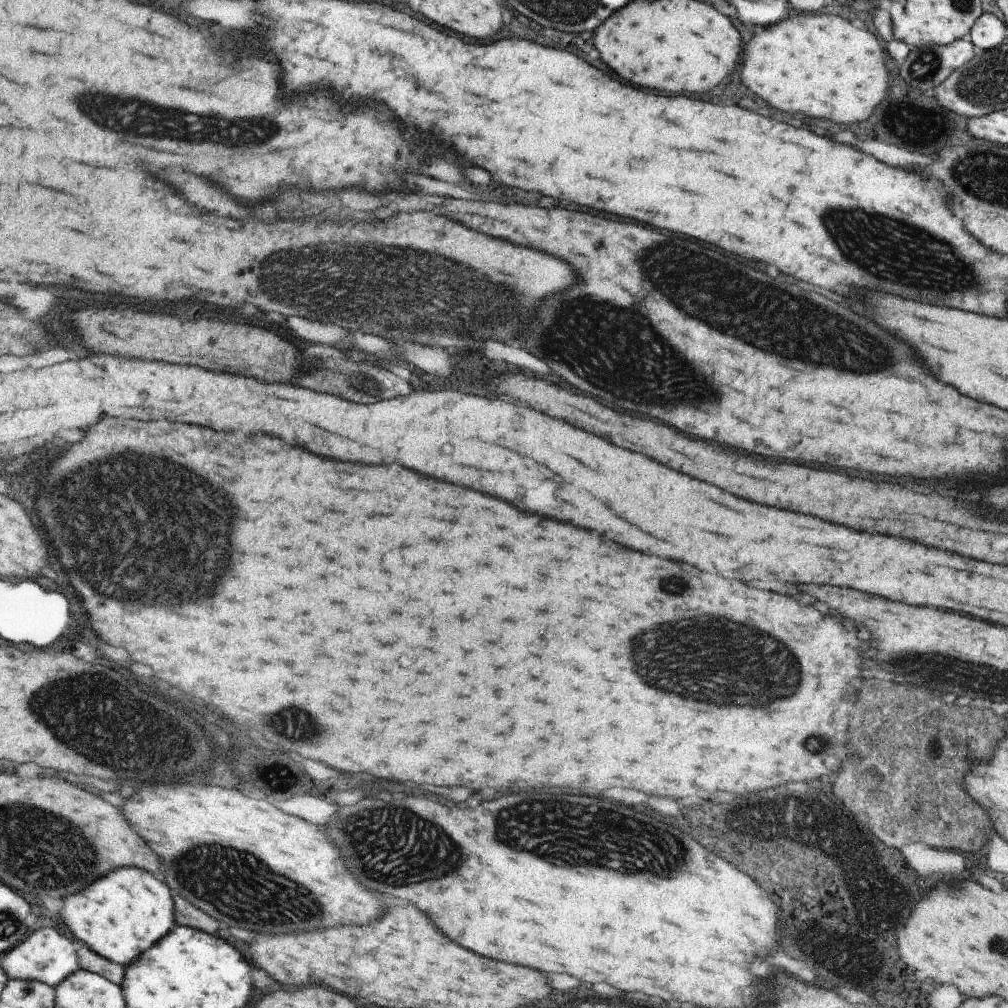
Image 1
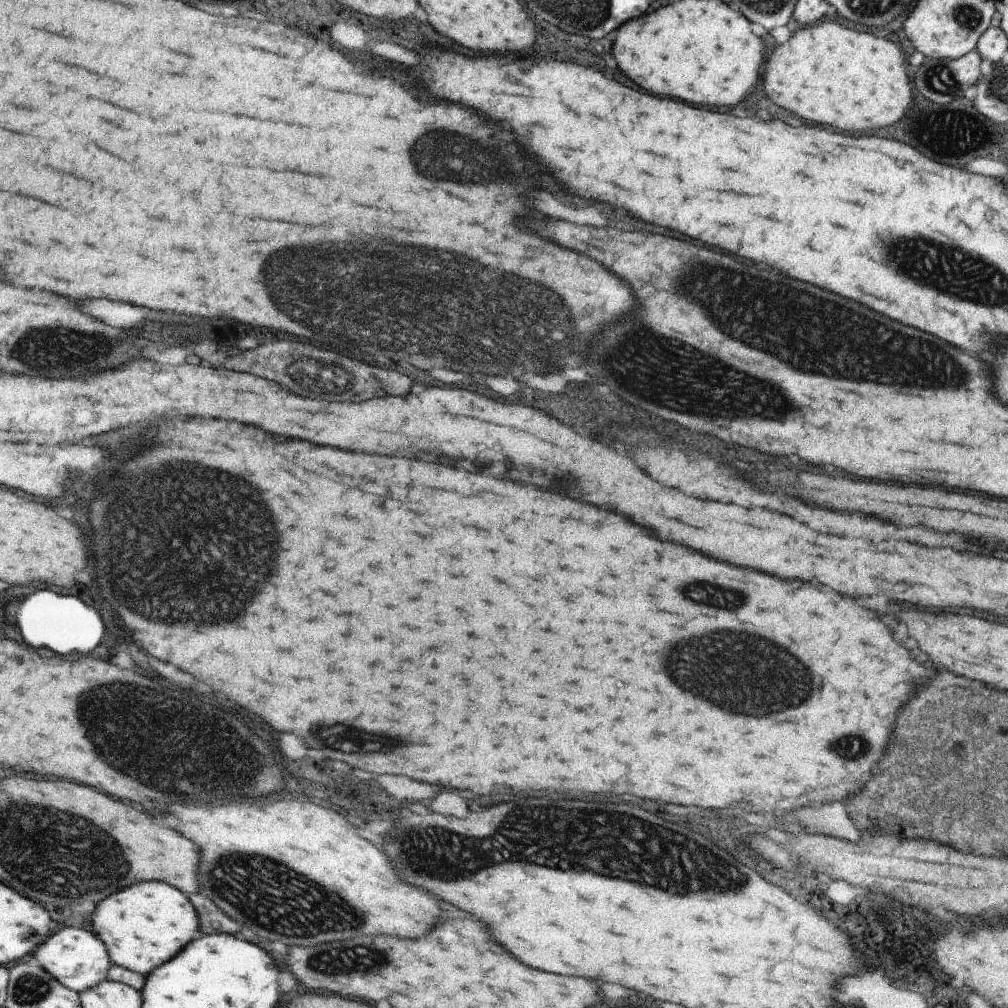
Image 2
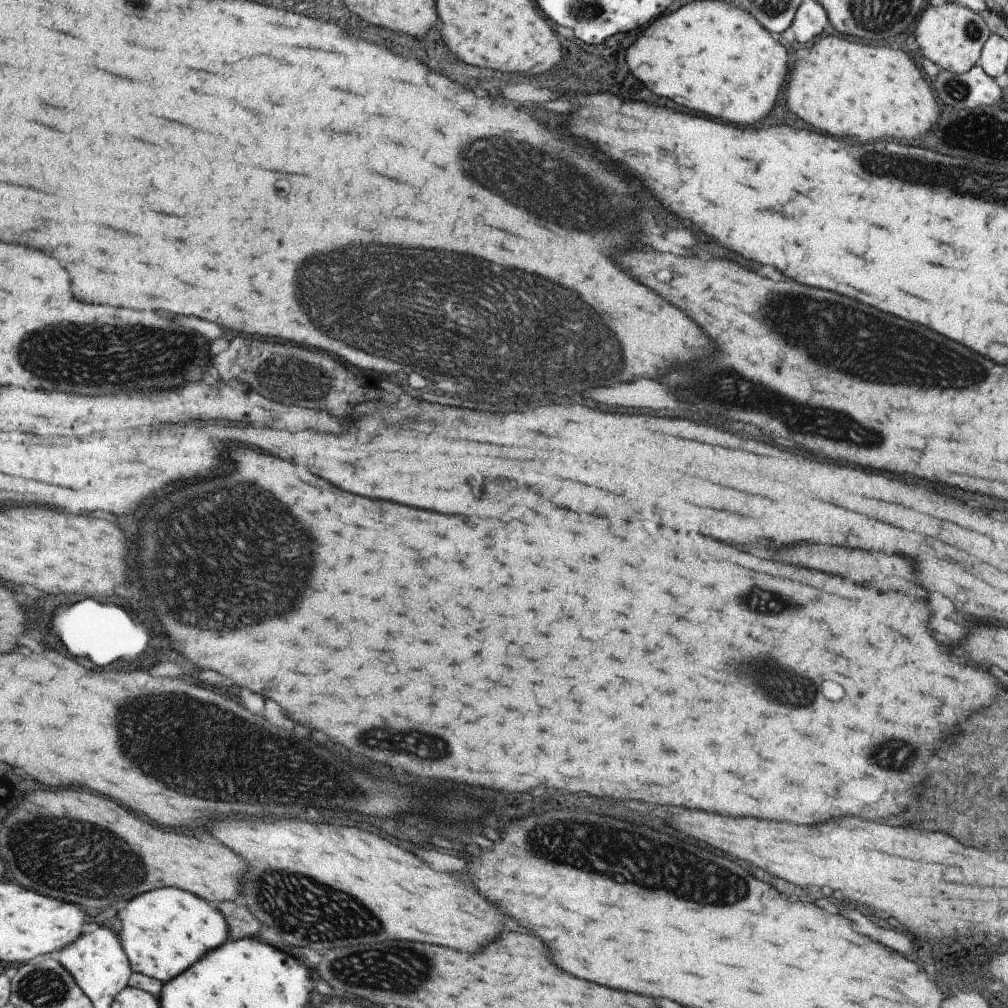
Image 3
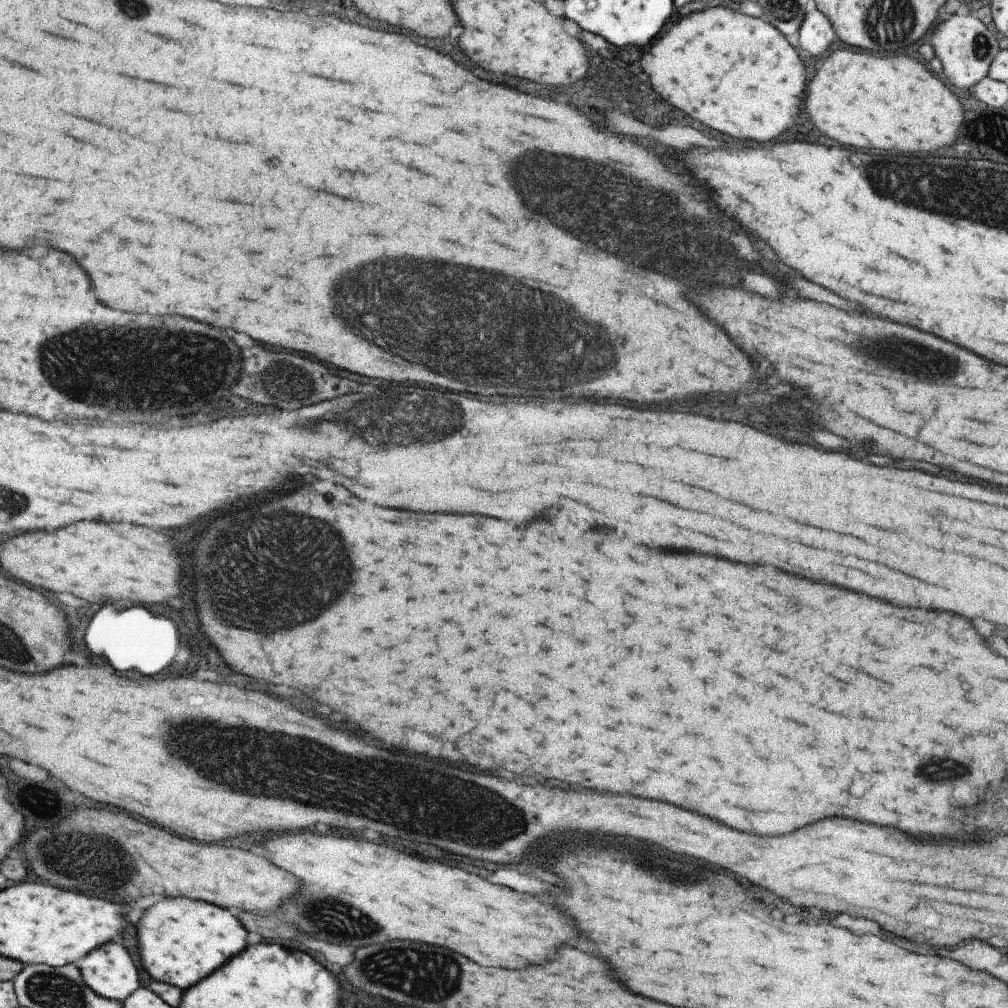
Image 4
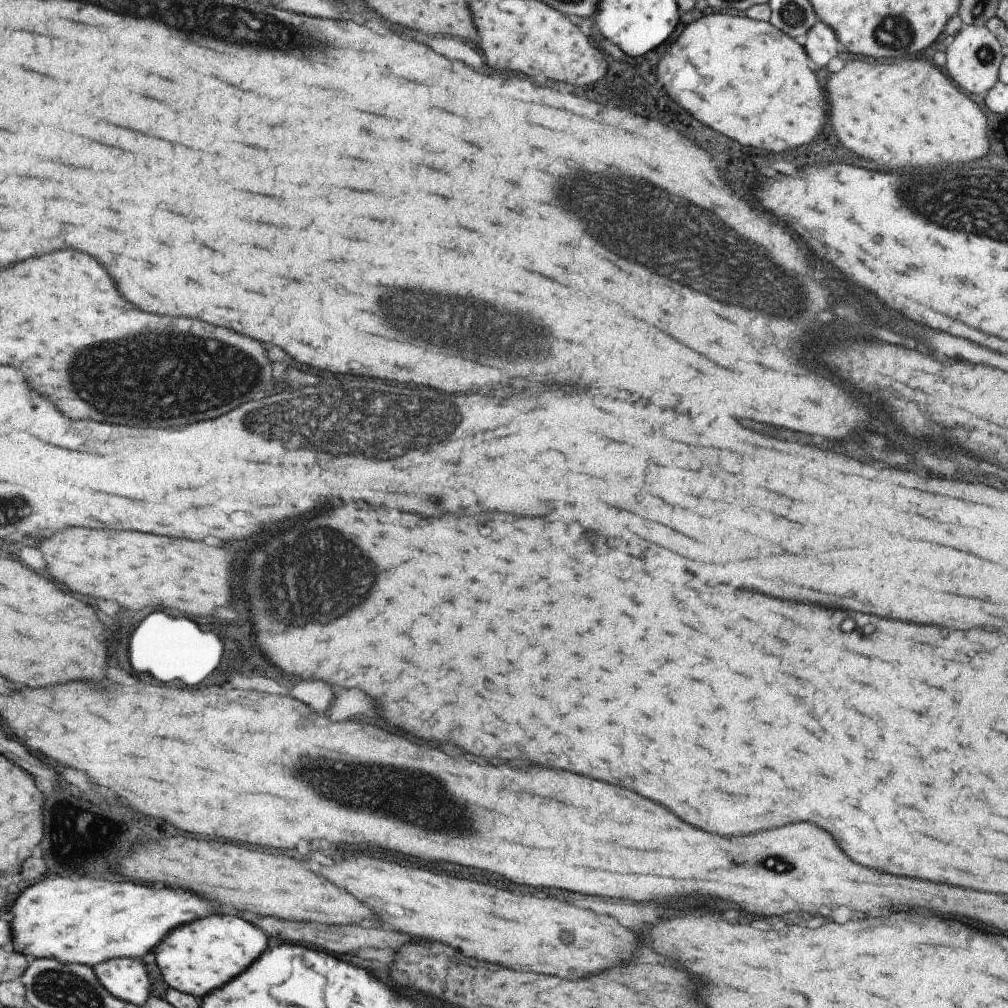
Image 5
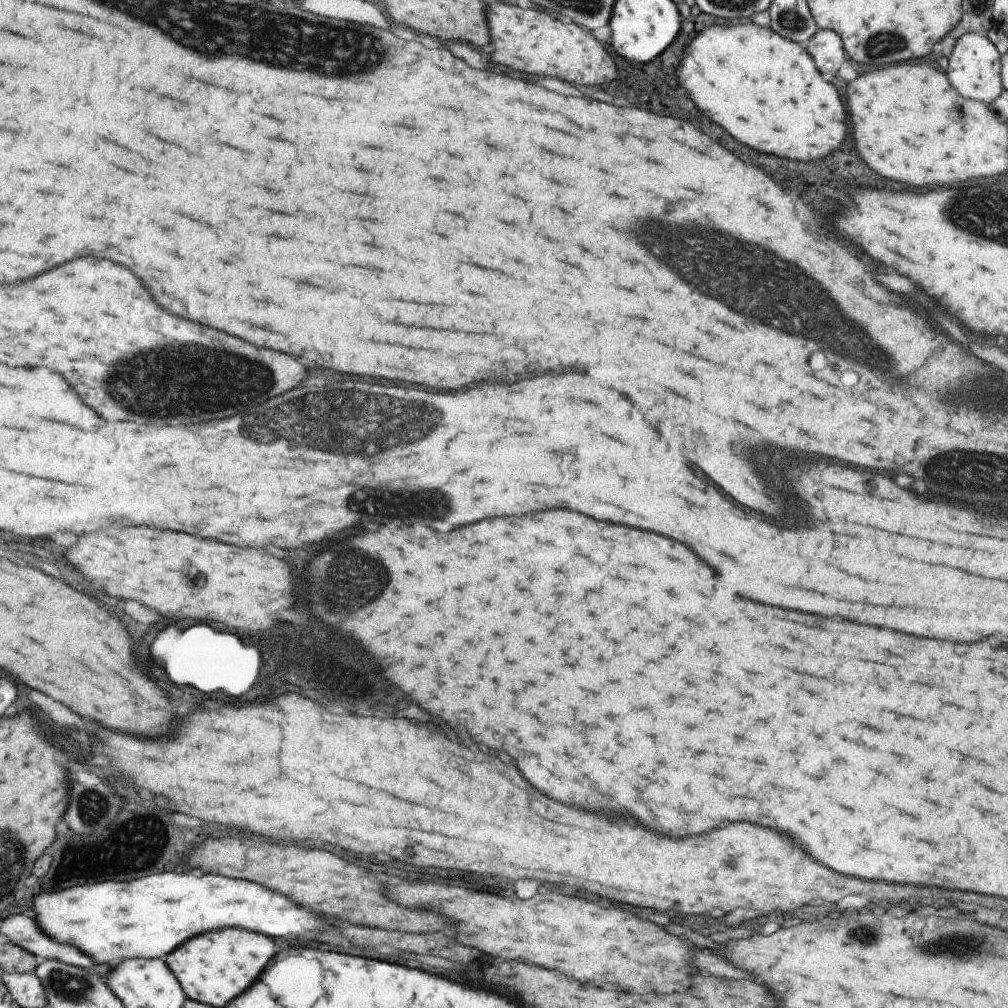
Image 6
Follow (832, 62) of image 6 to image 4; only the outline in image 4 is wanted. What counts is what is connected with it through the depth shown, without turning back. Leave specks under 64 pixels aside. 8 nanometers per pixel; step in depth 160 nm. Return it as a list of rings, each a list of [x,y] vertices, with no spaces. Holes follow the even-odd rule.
[[[815,8],[805,13],[796,31],[799,48],[813,56],[823,54],[829,48],[829,44],[835,40],[835,34],[827,18],[821,12],[817,12]]]

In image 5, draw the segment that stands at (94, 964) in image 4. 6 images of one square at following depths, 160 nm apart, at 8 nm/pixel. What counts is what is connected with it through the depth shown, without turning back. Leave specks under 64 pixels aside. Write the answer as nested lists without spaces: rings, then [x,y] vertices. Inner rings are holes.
[[[117,957],[95,965],[93,970],[115,998],[134,1003],[136,1007],[145,1005],[151,998],[147,972],[137,959]]]

